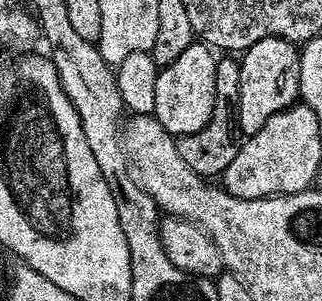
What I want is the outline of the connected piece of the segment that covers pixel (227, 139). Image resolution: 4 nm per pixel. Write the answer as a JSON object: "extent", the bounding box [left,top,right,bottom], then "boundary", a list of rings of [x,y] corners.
{"extent":[175,55,241,179],"boundary":[[[223,55],[217,60],[217,87],[213,115],[209,123],[205,123],[201,131],[185,135],[175,142],[177,155],[185,159],[185,167],[189,167],[198,177],[204,179],[215,179],[224,173],[229,163],[233,163],[233,155],[237,155],[241,144],[235,119],[235,105],[239,101],[239,61],[231,57],[234,56]]]}

